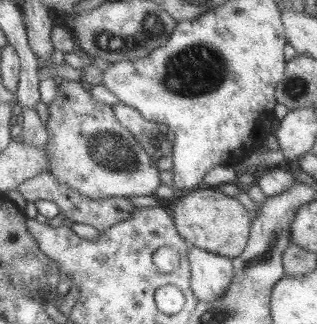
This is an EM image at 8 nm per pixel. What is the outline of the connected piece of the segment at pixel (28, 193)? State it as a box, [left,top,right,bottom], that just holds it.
[17,172,138,232]

